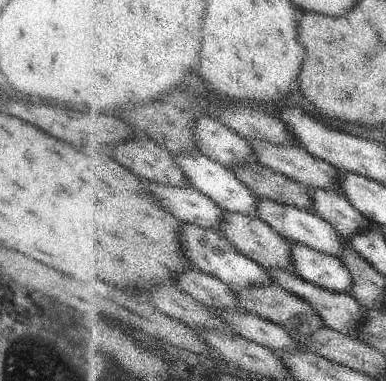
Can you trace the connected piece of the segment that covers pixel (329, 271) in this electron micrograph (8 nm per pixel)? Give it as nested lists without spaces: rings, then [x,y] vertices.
[[[290,242],[291,263],[296,274],[334,292],[354,293],[354,275],[338,255],[316,250],[304,243]]]

